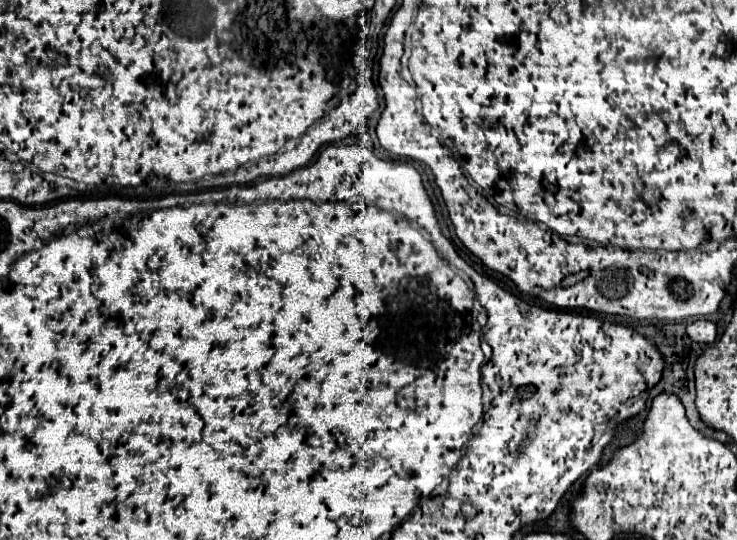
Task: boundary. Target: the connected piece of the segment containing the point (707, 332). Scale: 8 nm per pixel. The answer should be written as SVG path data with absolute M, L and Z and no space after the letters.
M694 320L686 326L686 334L694 340L694 342L706 342L706 344L712 344L718 336L718 330L716 330L716 324L710 322L710 320Z

